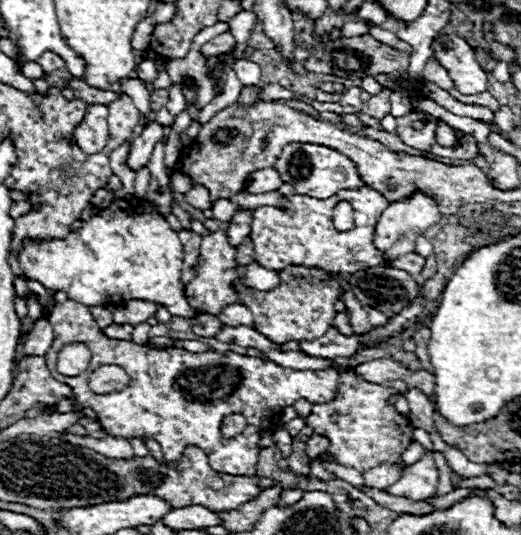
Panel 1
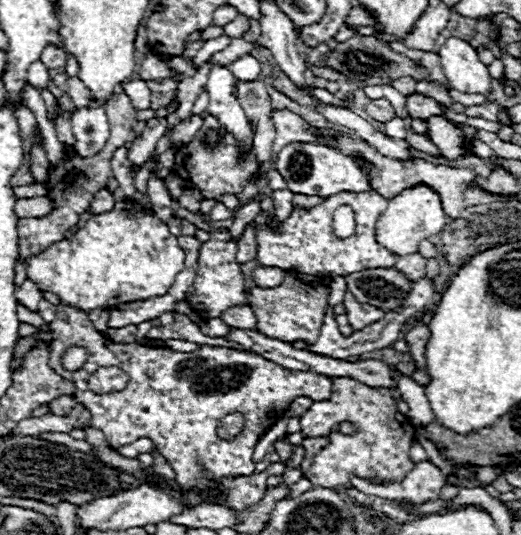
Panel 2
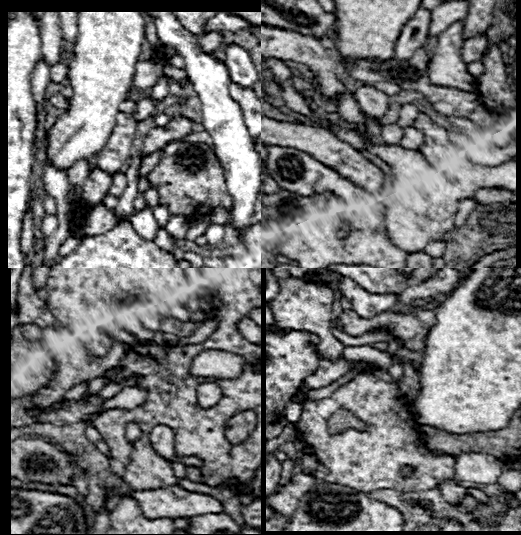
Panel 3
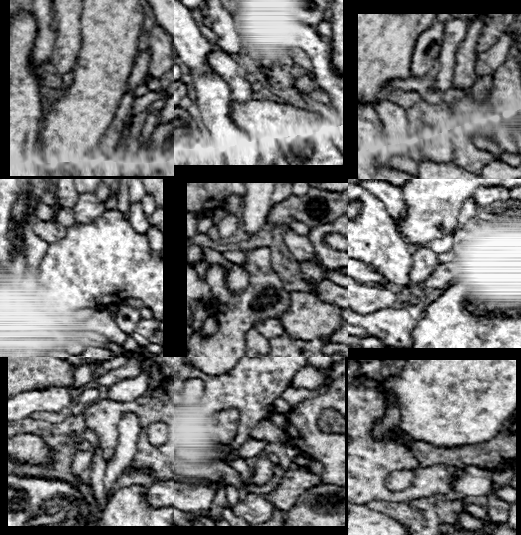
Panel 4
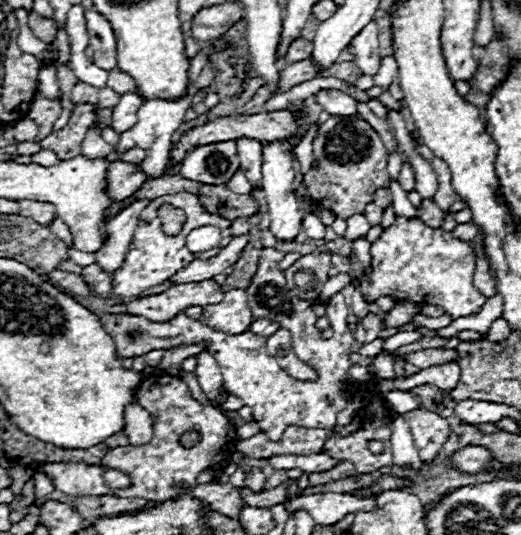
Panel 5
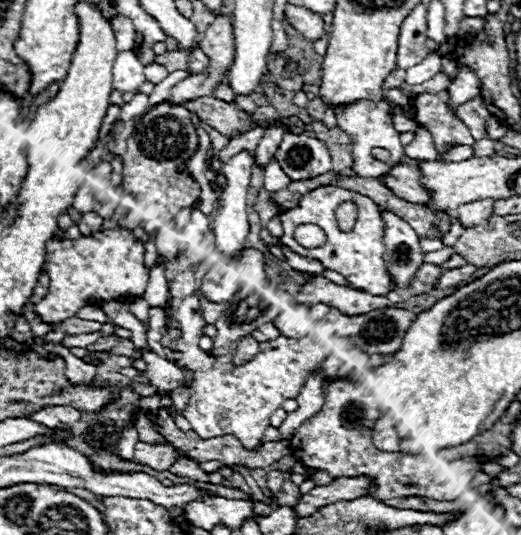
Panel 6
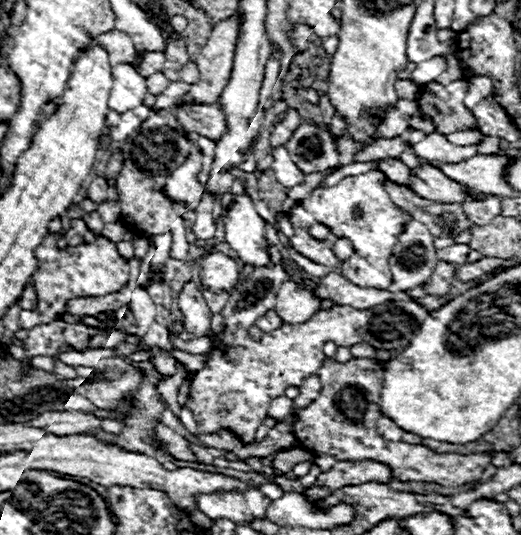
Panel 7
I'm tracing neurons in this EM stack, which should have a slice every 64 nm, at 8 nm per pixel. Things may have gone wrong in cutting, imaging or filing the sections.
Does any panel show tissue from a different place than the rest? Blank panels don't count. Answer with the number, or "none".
none

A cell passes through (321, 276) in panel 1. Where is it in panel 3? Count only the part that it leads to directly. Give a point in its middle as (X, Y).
(303, 305)

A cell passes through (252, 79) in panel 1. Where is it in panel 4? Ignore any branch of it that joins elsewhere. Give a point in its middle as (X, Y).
(226, 26)

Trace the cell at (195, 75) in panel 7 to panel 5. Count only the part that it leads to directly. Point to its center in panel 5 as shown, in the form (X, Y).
(294, 74)

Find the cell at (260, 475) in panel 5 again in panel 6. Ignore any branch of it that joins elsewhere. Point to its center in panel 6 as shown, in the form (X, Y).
(274, 483)

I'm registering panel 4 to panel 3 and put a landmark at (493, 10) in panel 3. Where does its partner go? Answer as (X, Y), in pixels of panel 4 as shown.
(510, 21)

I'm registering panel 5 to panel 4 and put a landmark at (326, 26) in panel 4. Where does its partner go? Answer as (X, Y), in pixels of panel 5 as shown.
(184, 39)

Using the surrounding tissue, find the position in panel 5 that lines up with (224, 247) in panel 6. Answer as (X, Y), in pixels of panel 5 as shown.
(290, 250)

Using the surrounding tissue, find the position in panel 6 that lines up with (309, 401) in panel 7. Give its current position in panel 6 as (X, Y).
(308, 414)

